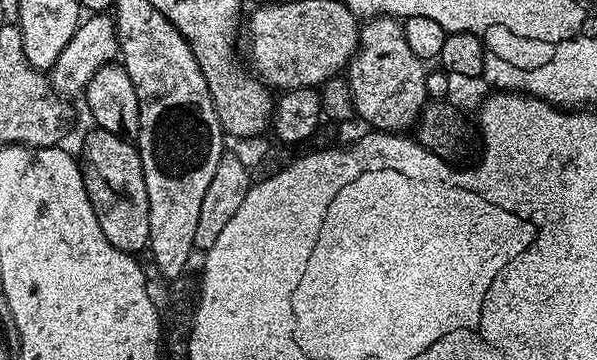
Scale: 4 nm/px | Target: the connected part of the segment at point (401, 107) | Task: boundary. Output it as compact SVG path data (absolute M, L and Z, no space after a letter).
M374 16L366 19L359 28L359 47L349 62L347 79L351 86L353 111L358 117L369 123L370 129L378 132L405 134L416 125L421 118L421 110L427 103L425 96L426 65L415 54L411 54L411 46L403 38L402 21L392 16Z

